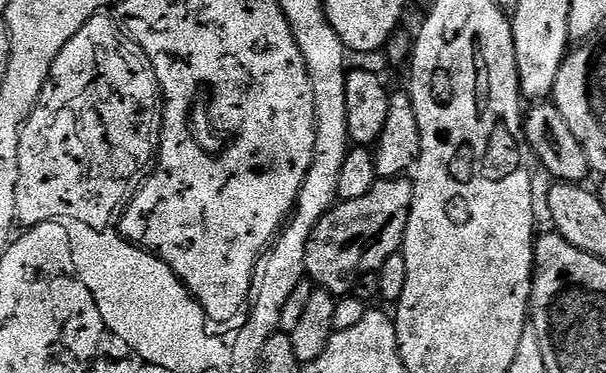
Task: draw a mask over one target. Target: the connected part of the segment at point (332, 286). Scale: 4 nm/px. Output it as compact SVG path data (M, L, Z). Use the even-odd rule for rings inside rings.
M407 177L381 179L357 201L339 201L317 221L305 245L306 278L320 291L342 297L354 292L360 275L378 273L389 257L400 254L411 212L411 184Z

